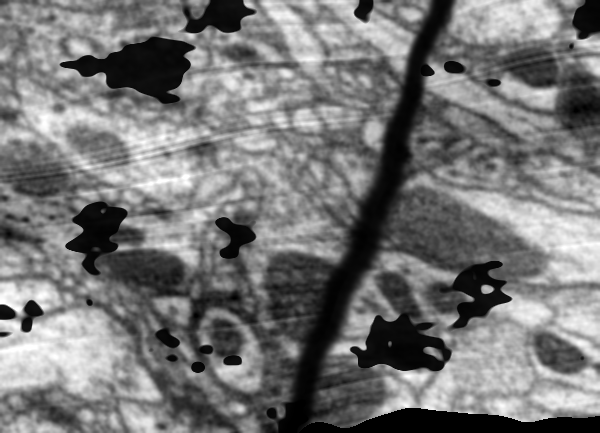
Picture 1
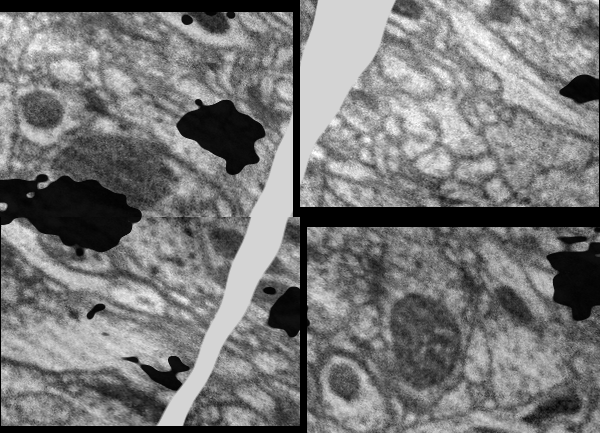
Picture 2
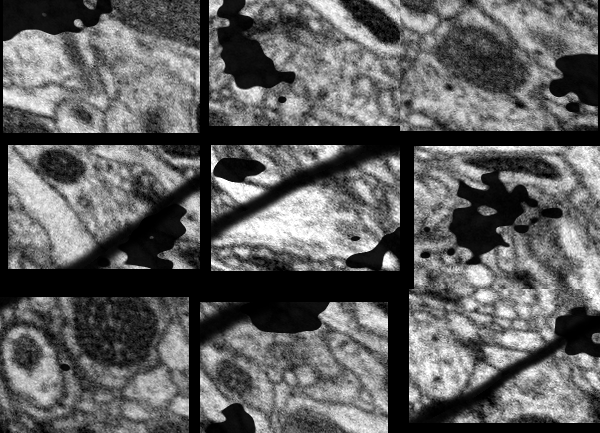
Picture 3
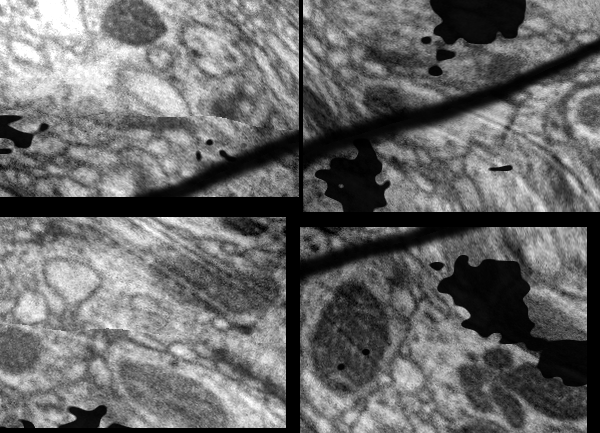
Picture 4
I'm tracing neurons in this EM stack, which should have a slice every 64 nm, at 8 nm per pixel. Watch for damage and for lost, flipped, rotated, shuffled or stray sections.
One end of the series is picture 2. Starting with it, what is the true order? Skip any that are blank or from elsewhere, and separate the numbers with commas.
2, 3, 1, 4

